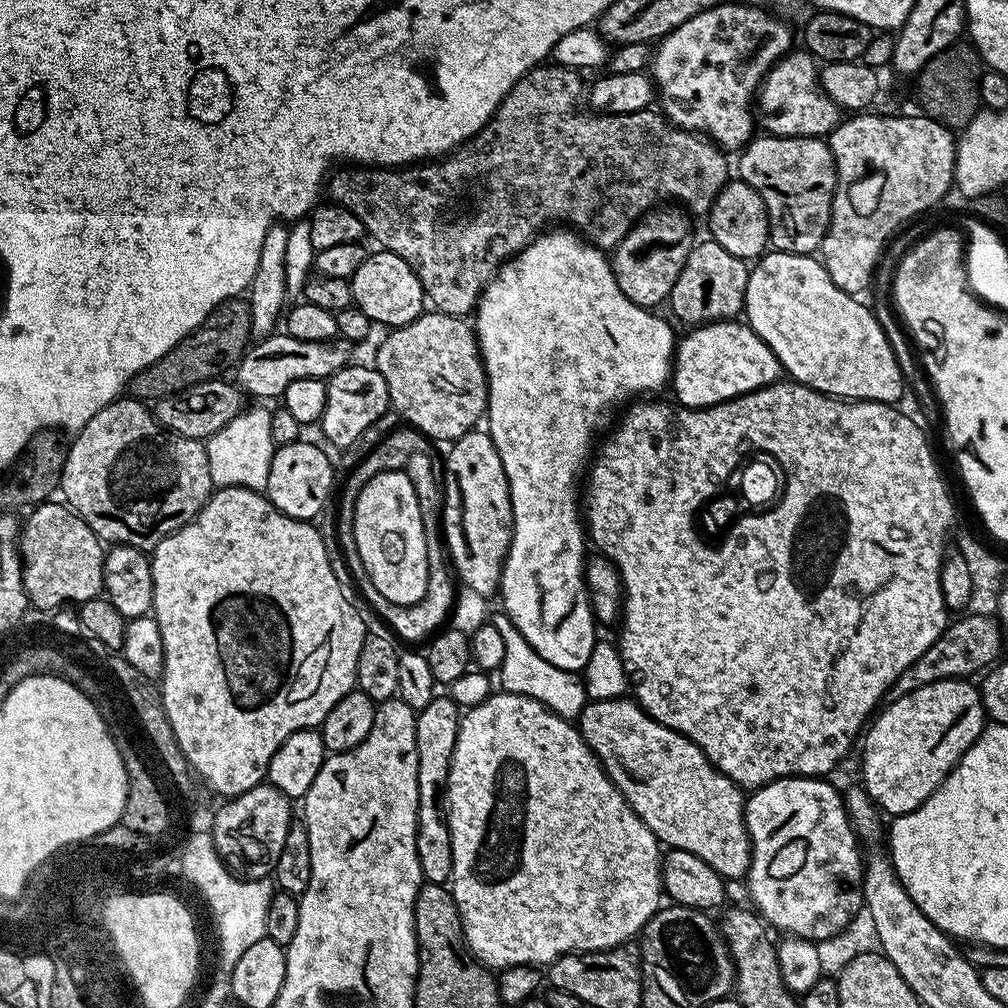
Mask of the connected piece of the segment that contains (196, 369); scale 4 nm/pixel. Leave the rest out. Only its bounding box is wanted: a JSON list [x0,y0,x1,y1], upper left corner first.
[131,299,252,402]

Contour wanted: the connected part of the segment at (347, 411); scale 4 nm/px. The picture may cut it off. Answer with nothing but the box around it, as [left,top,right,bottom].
[318,363,390,448]

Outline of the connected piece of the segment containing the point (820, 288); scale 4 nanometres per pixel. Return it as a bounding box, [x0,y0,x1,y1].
[743,251,906,406]

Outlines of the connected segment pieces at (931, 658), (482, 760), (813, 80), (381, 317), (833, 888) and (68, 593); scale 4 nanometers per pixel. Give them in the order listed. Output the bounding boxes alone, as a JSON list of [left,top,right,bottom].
[[886,614,1005,701],[448,690,664,970],[758,50,842,137],[352,250,426,329],[744,776,864,942],[20,502,105,609]]

